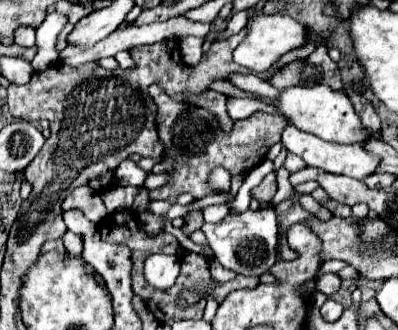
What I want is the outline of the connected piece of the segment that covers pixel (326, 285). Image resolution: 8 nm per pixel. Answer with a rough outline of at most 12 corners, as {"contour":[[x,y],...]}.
{"contour":[[335,273],[317,277],[317,291],[331,297],[341,289],[341,279]]}

